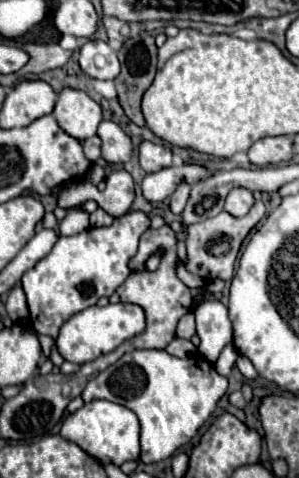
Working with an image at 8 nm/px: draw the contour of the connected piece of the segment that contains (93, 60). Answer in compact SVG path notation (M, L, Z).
M87 41L81 47L79 65L91 79L115 79L119 75L117 53L105 41Z

